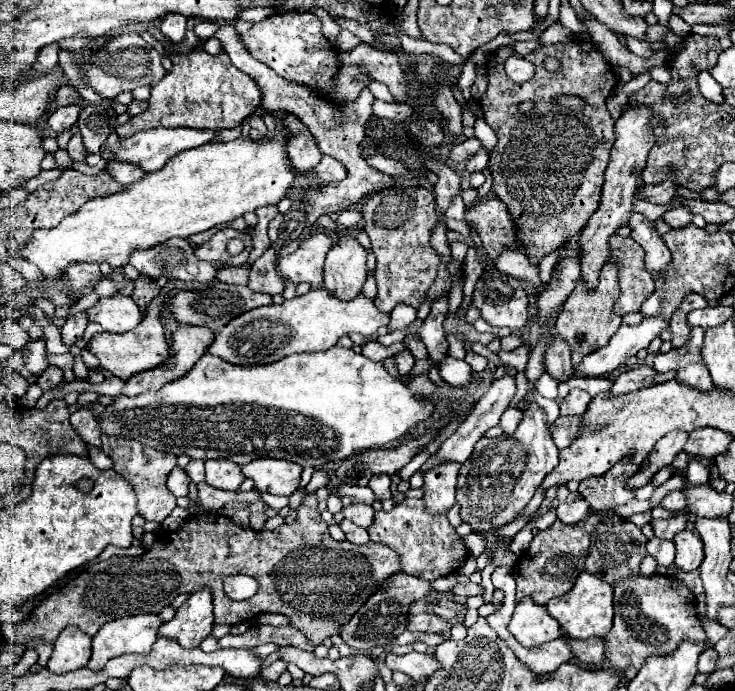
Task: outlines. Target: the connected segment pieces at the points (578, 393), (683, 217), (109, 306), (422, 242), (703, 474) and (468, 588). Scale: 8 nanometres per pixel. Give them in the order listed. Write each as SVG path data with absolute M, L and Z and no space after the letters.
M574 388L560 402L560 414L578 414L580 416L580 412L584 412L584 408L588 408L588 404L590 404L590 394L586 390Z
M680 206L680 208L674 208L674 210L664 212L664 216L662 216L662 218L664 218L672 228L682 228L682 226L686 226L688 222L692 222L694 214L692 214L688 208Z
M114 294L110 298L100 298L100 302L88 310L88 318L98 322L106 332L128 332L144 320L144 314L132 296Z
M424 186L382 188L368 196L362 214L364 230L368 232L372 240L372 250L376 254L374 270L378 282L378 294L374 298L376 308L380 308L382 312L392 312L394 306L398 304L420 308L420 304L428 296L428 290L432 288L432 284L422 284L422 278L426 282L436 280L438 266L442 262L438 252L430 244L430 236L438 224L436 200L432 190Z
M690 460L687 466L687 480L693 485L706 484L709 481L709 471L700 462Z
M468 582L468 584L458 584L452 592L454 594L464 594L464 596L476 596L476 594L484 594L484 586Z

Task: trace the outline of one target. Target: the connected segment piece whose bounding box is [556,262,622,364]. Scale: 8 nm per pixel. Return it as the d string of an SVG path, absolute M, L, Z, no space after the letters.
M606 262L600 270L600 282L594 290L586 288L584 280L578 280L574 292L570 294L570 298L566 300L558 322L556 322L556 330L558 334L570 344L572 348L572 364L578 364L582 360L582 356L586 356L588 352L594 352L596 348L608 344L610 336L614 336L618 332L618 328L622 326L622 318L618 314L614 314L614 302L620 298L620 284L618 284L618 266L612 262Z

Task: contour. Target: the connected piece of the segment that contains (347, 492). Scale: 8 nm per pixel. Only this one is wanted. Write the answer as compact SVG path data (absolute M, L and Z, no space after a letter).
M341 484L336 487L335 490L337 495L348 496L352 499L353 502L361 502L368 505L372 505L375 500L377 500L375 494L372 490L366 486L349 486L346 484Z

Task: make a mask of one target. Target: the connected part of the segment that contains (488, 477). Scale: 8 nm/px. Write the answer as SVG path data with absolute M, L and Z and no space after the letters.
M556 332L542 334L538 344L530 352L530 360L526 364L526 378L528 378L528 394L526 394L526 412L524 420L516 428L512 436L498 436L498 438L482 438L476 442L472 456L462 464L458 486L456 486L456 500L460 504L460 516L464 522L472 526L472 530L490 532L496 526L512 522L516 514L530 502L534 492L540 488L544 476L558 464L558 448L548 432L546 412L532 400L536 394L536 380L544 374L544 356L548 346L556 340Z

